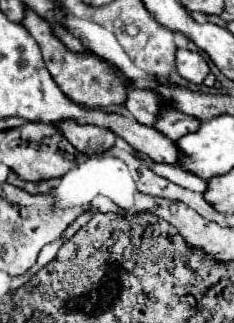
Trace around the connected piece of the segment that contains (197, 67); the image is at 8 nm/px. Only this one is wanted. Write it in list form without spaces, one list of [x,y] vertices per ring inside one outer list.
[[[179,50],[177,52],[177,70],[185,80],[189,80],[193,84],[203,84],[205,76],[209,74],[209,64],[199,52]]]

